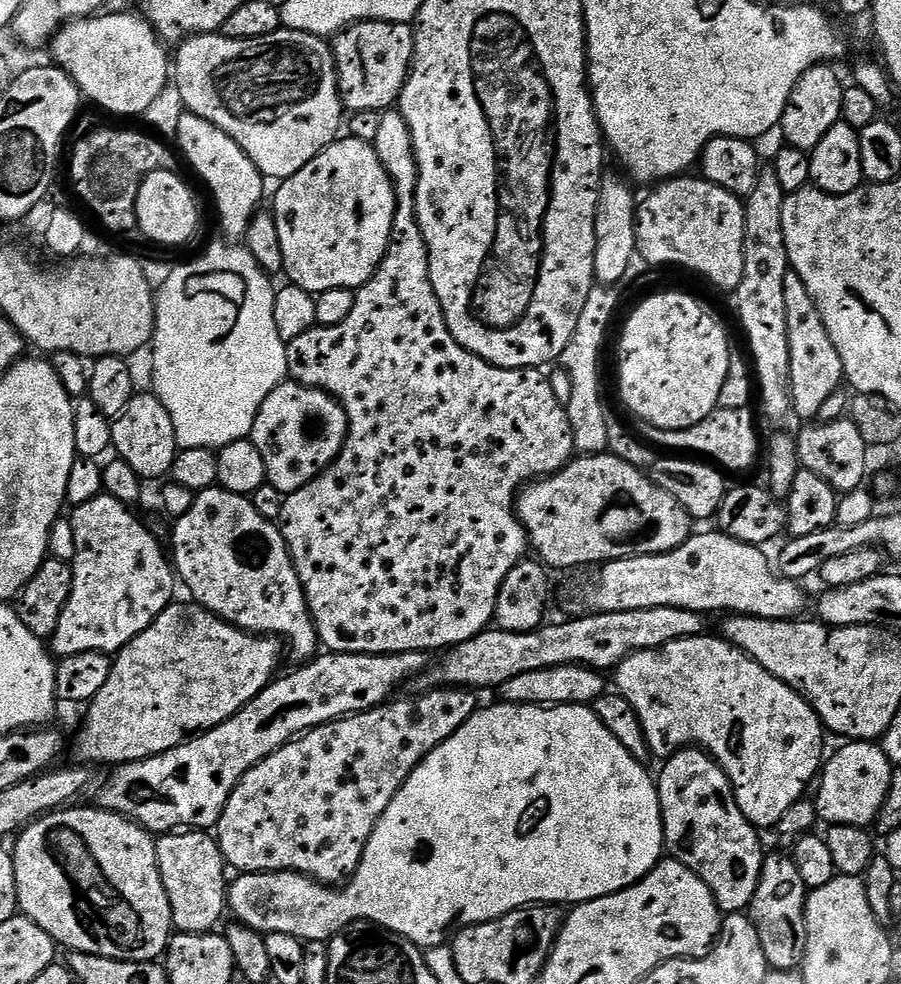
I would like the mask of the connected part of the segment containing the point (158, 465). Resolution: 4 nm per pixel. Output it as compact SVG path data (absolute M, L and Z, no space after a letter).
M151 391L143 392L133 396L124 413L112 420L112 448L141 481L148 482L171 473L178 445L166 406Z

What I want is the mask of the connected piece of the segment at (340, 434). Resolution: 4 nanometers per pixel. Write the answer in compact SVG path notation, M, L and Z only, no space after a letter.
M285 382L262 402L250 439L258 446L262 462L266 462L267 483L287 494L302 490L302 486L326 471L344 449L347 437L348 419L344 407L334 397L321 388Z

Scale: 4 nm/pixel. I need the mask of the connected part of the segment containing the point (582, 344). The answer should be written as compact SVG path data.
M593 285L586 300L585 309L578 318L577 329L567 343L566 350L560 355L559 365L568 372L572 382L571 399L565 405L570 418L572 437L575 439L576 452L581 455L601 455L608 449L606 416L607 409L602 404L600 394L600 350L608 324L618 306L617 287Z

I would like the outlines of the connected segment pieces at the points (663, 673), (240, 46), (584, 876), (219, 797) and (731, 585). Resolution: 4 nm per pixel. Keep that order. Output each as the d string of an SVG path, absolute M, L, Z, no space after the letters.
M711 634L691 636L685 640L670 642L664 648L636 652L633 656L627 656L623 662L616 665L614 675L616 675L615 691L619 695L624 696L626 702L630 702L630 706L634 706L634 710L638 714L640 725L644 731L644 737L648 743L649 753L653 757L661 755L660 757L667 758L680 751L680 749L689 746L703 748L709 756L712 756L719 762L720 769L725 772L728 776L728 781L732 784L732 793L742 810L742 814L751 824L755 824L757 829L768 830L773 825L776 825L782 816L805 795L806 792L804 791L807 790L808 783L811 780L813 783L817 779L818 773L825 763L824 736L826 737L826 729L823 722L818 718L818 714L812 708L812 705L807 704L790 686L786 686L786 682L774 678L774 674L767 672L761 664L751 660L742 650L738 650L733 644L729 644L723 638L715 640Z
M280 27L274 34L266 34L262 38L250 38L249 40L231 40L229 36L223 34L209 34L206 36L190 36L179 45L180 48L174 52L174 88L180 91L180 100L185 105L187 111L193 112L195 116L206 118L214 126L218 126L254 162L254 166L260 171L260 175L265 178L273 176L276 182L289 180L302 166L306 166L319 154L323 148L327 148L333 140L341 135L342 125L346 120L346 109L340 101L340 79L336 73L336 55L332 53L332 44L325 37L306 34L298 30L290 30Z
M495 703L489 708L481 707L453 736L446 738L442 746L435 748L415 768L410 778L406 778L406 782L400 787L398 794L394 794L390 806L386 806L382 818L374 826L374 834L370 834L370 842L366 842L366 850L362 854L358 870L343 887L319 884L317 880L311 880L309 876L297 872L245 872L237 875L237 880L233 884L231 881L226 888L226 904L231 915L233 912L236 915L233 917L239 923L255 932L281 932L292 935L301 942L327 942L349 924L367 920L370 924L377 924L379 928L389 928L417 948L427 950L441 947L457 925L460 928L468 928L471 924L490 922L494 918L502 918L514 910L533 904L575 906L621 892L639 882L654 865L660 863L666 849L657 781L653 773L651 776L644 769L645 765L634 759L630 750L626 750L626 746L622 746L622 742L614 738L614 734L610 734L608 727L600 721L589 705L563 704L557 708L539 708L525 704Z
M328 652L317 655L307 664L297 667L295 669L297 672L273 679L272 683L265 686L253 700L246 702L246 706L242 706L242 710L238 710L234 718L214 726L209 732L191 737L187 742L157 756L113 767L112 777L101 786L95 803L105 812L116 812L120 816L127 816L129 820L142 828L147 828L152 834L171 834L177 830L215 829L230 794L254 765L289 744L297 736L310 731L311 728L329 724L332 720L341 720L344 716L368 712L371 708L379 708L393 695L391 692L399 684L406 683L408 679L409 683L421 672L428 671L429 667L430 656L427 652L399 652L389 656L371 656L353 652Z
M700 532L689 536L682 546L662 554L649 556L627 556L625 560L610 560L595 569L596 577L584 584L568 601L564 608L569 617L593 616L599 612L638 610L654 606L674 606L691 612L724 612L737 616L757 616L763 620L790 620L801 615L804 608L804 592L795 580L787 580L770 561L764 557L763 547L738 542L725 532Z

